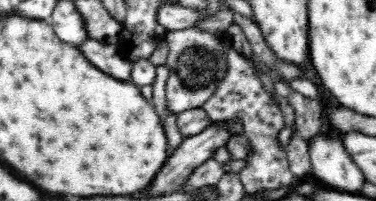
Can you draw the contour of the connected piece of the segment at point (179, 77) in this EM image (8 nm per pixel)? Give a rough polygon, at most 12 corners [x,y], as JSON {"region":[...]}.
{"region":[[167,31],[166,108],[202,108],[228,71],[227,33]]}

